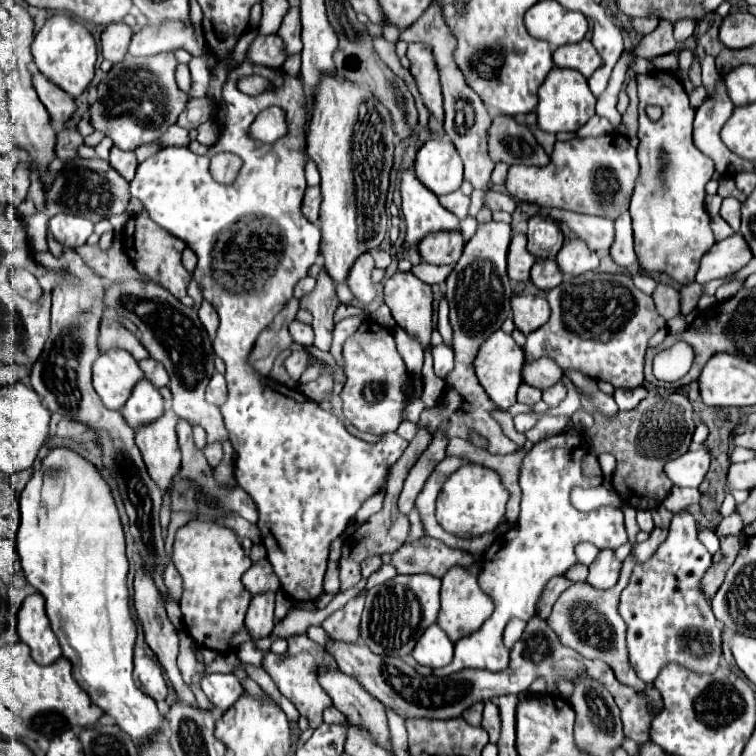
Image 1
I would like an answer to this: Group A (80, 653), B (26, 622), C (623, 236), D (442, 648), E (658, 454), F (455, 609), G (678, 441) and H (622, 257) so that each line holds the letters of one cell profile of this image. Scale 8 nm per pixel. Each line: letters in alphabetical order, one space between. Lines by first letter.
A
B
C H
D
E G
F

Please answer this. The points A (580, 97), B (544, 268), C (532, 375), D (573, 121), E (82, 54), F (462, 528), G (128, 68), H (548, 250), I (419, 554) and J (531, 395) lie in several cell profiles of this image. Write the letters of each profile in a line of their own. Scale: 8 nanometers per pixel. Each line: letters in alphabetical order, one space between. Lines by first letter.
A D
B
C
E
F
G
H
I
J

